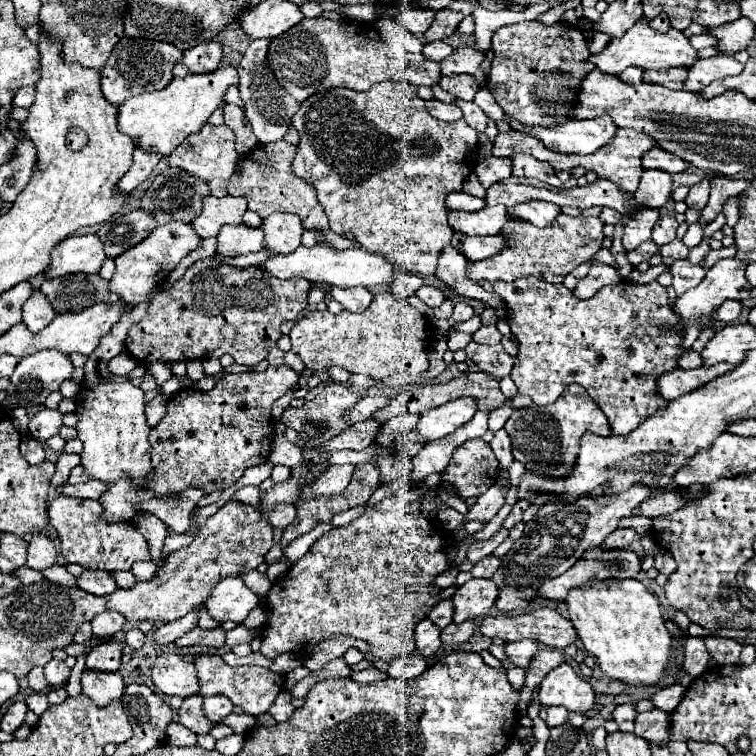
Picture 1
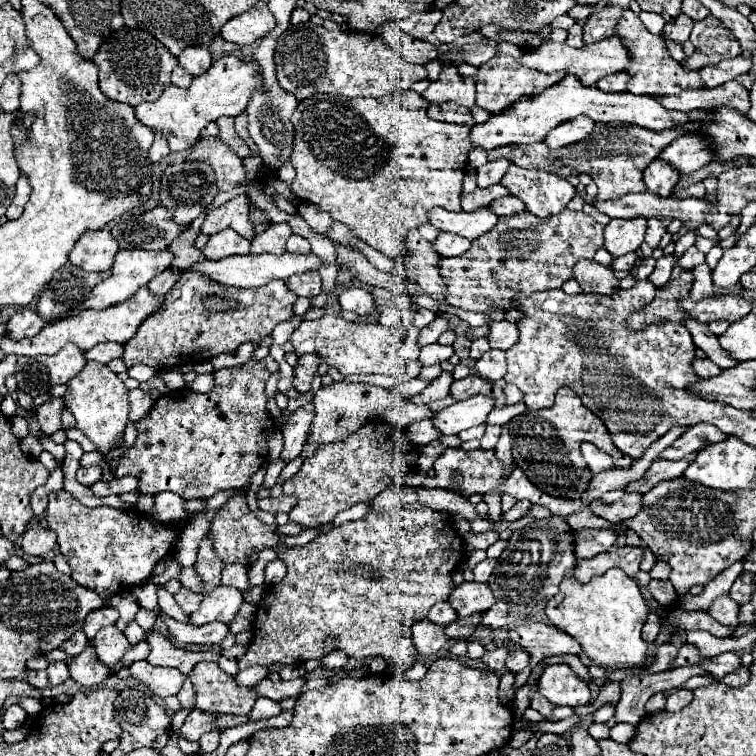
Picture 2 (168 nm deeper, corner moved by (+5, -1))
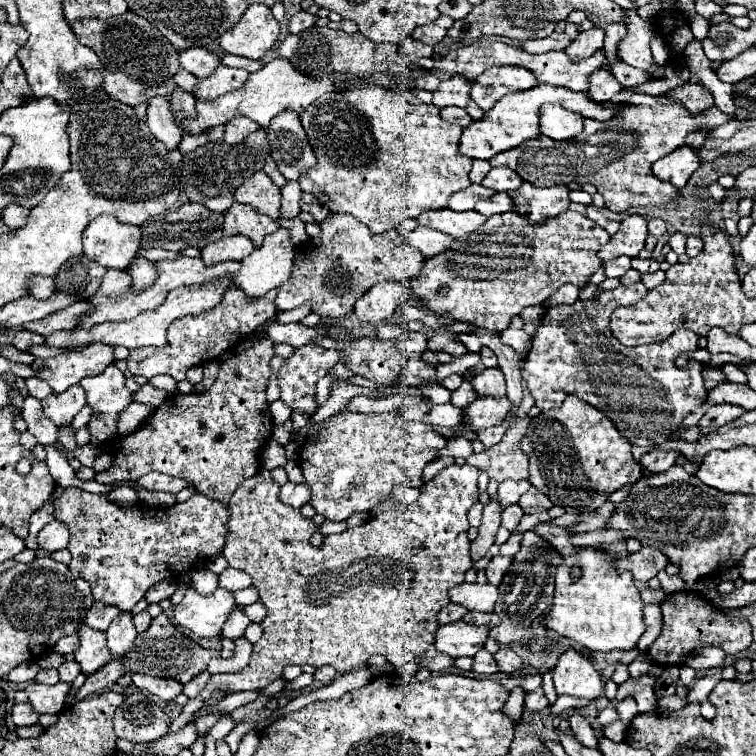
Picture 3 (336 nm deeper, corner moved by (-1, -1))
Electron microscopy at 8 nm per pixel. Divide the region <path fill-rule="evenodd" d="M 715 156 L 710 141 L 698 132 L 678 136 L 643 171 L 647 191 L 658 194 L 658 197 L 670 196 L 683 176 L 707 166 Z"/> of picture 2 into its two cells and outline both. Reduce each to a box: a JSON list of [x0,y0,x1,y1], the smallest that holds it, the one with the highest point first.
[[659,132,716,176],[643,158,683,197]]

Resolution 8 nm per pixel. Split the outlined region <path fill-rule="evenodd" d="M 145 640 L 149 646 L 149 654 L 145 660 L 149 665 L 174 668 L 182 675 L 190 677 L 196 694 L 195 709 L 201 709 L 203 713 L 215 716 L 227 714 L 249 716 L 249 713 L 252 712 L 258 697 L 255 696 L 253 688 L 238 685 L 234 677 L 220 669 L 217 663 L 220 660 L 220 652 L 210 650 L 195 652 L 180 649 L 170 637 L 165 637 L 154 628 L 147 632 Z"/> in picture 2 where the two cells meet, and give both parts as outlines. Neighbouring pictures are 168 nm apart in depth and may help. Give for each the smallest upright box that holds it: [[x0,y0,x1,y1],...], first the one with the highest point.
[[145,628,221,676],[189,662,258,716]]

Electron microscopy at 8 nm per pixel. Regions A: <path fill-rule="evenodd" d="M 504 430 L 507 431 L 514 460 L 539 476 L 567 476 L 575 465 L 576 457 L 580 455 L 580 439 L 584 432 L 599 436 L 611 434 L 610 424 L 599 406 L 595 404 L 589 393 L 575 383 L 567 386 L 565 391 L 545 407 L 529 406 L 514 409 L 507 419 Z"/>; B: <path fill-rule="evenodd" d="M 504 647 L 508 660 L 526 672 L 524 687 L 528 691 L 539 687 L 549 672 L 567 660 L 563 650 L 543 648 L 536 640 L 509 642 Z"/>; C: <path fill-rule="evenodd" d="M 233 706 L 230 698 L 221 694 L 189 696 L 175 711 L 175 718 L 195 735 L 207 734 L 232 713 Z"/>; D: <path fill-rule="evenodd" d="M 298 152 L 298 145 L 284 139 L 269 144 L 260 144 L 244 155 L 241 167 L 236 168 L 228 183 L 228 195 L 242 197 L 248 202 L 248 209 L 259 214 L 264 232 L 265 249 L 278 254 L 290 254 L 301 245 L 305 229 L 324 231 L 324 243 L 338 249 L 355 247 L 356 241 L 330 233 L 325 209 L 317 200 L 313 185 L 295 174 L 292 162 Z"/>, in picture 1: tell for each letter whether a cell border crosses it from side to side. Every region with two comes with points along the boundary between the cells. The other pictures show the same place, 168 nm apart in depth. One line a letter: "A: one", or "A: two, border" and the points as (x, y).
A: one
B: two, border (541, 647), (532, 657), (526, 673)
C: two, border (204, 697), (202, 710), (214, 725)
D: two, border (263, 219), (273, 212), (292, 212), (300, 218), (302, 225), (306, 228)

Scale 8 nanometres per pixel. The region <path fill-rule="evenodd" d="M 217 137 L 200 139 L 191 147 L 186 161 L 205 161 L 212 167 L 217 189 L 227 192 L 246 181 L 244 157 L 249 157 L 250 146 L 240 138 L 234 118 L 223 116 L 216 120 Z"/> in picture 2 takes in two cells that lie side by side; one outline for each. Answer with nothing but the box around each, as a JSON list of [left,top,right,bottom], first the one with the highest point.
[[216,116,250,158],[186,137,246,192]]

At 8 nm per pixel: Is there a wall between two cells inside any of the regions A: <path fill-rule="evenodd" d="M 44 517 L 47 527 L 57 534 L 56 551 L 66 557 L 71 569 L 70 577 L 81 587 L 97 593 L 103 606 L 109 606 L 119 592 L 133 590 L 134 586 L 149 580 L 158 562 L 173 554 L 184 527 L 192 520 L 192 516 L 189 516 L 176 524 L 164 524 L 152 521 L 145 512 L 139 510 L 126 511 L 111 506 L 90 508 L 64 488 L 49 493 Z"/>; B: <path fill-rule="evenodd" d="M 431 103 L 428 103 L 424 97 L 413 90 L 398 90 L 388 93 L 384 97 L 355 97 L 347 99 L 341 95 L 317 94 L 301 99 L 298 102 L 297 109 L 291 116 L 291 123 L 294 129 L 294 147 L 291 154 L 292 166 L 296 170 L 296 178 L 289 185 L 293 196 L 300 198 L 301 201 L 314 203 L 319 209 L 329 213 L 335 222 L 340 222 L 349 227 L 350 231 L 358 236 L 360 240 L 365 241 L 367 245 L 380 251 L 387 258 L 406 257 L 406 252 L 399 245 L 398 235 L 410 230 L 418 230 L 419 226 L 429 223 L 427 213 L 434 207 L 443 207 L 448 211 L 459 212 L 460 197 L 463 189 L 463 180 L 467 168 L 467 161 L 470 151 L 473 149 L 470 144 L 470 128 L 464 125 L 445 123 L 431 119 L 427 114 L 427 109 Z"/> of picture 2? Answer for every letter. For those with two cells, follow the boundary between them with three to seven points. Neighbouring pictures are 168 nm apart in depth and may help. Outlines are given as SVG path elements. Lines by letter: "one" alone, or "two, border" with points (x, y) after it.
A: one
B: one

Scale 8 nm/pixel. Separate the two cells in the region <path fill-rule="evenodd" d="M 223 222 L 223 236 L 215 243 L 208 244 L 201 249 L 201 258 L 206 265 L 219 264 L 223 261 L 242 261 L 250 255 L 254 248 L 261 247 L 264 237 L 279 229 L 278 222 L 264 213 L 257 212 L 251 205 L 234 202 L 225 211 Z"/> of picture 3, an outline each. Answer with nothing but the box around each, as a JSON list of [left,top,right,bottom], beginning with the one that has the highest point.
[[223,202,279,248],[201,235,254,265]]

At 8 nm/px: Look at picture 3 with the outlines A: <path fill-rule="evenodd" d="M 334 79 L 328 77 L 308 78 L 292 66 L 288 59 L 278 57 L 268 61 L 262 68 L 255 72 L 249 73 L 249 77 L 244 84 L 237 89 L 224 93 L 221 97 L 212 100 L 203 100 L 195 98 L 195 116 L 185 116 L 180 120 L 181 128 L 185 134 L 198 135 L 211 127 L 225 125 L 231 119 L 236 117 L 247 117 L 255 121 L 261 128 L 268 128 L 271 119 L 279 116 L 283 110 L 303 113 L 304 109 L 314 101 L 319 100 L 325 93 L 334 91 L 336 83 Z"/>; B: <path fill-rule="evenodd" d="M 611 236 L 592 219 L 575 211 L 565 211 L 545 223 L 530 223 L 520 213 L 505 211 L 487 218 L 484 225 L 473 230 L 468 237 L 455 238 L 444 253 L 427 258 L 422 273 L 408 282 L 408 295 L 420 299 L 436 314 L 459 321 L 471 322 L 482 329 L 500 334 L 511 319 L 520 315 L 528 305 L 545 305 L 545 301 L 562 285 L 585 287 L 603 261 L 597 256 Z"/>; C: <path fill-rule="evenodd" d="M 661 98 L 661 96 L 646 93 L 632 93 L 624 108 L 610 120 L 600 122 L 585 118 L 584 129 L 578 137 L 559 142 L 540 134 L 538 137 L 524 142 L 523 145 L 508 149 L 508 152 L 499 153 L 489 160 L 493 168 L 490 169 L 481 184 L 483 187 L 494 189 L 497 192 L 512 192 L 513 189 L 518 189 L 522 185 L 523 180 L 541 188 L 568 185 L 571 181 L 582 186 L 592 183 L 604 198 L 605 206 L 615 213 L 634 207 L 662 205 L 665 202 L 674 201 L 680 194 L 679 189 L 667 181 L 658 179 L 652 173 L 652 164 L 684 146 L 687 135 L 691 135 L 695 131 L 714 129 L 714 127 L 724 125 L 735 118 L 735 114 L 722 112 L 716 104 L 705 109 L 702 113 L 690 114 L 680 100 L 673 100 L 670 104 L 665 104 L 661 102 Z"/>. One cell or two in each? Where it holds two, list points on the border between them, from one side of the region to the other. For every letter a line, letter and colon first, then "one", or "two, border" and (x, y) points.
A: one
B: one
C: two, border (493, 168), (506, 165), (523, 179)

